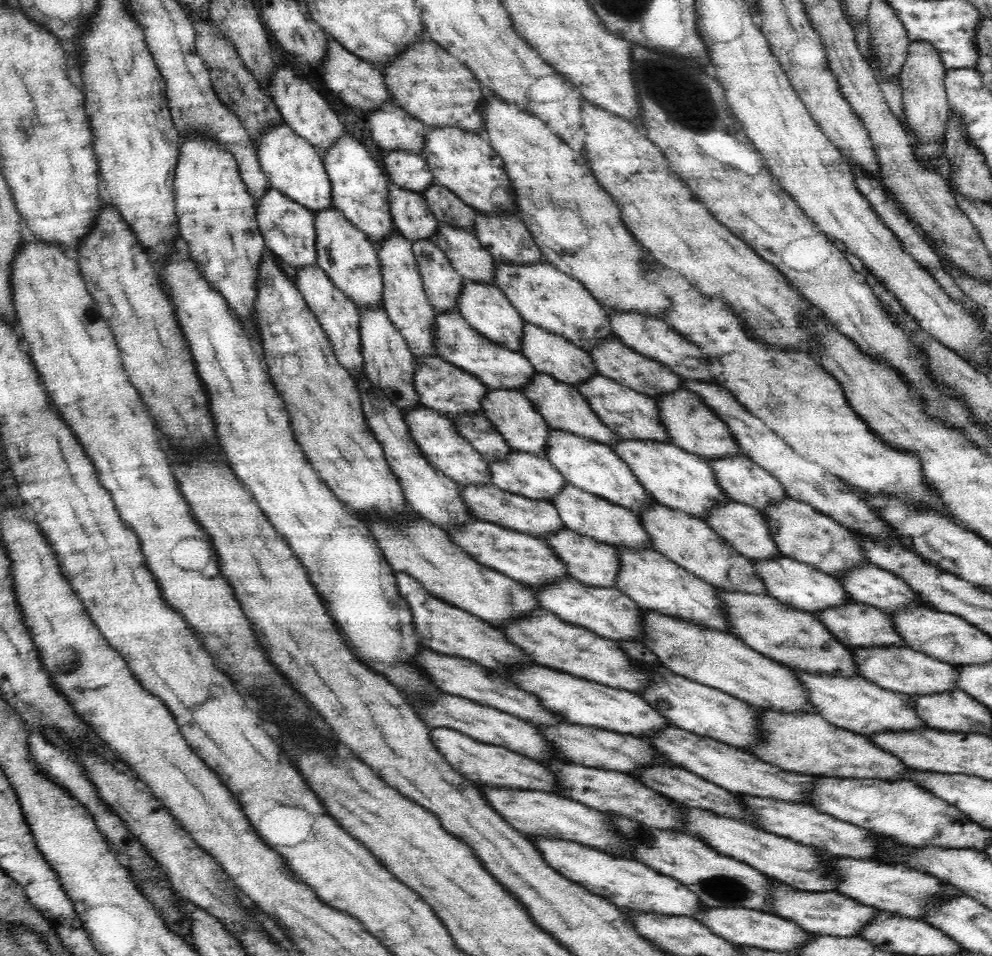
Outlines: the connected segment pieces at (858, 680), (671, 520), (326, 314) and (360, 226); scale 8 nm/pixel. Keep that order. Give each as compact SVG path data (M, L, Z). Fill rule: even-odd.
M794 671L803 682L803 686L807 686L811 694L809 700L815 706L815 710L824 720L838 728L866 736L932 729L916 712L913 697L907 694L884 690L862 677L820 677L804 671Z
M656 503L653 507L650 507L647 511L642 511L638 515L641 518L644 530L647 530L651 538L653 549L663 554L665 558L668 558L677 566L686 569L689 573L694 574L694 576L699 577L700 580L707 582L718 590L752 595L769 595L763 578L760 578L756 572L756 564L736 552L707 522L686 513L666 508L660 503Z
M319 265L297 269L297 276L295 286L326 333L336 360L354 377L355 382L366 379L360 339L360 310L328 279Z
M350 133L328 148L323 156L323 163L332 183L333 207L356 226L356 229L364 233L375 246L381 246L396 231L389 203L390 180L386 173L370 157L364 145Z

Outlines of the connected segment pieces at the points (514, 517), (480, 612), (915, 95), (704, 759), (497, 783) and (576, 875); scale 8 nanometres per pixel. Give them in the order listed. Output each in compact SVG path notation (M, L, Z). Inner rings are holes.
M468 485L460 487L463 501L467 503L471 515L477 518L478 521L492 522L506 529L539 539L566 529L564 521L560 518L554 503L524 498L523 496L500 490L495 485L484 485L482 487Z
M412 513L409 521L401 526L378 521L374 515L369 519L353 514L365 525L365 530L382 549L385 561L395 572L403 572L415 578L434 597L456 606L456 608L477 616L491 627L502 630L512 621L522 620L534 611L541 611L534 590L510 577L480 565L462 550L448 532L433 525L430 521Z
M914 40L908 47L908 54L902 66L900 84L903 86L903 109L906 115L907 133L915 156L931 168L928 156L934 158L938 149L938 140L945 140L945 123L950 110L945 87L947 67L943 65L936 47L923 40Z
M670 725L657 735L646 738L648 743L655 746L660 754L678 767L684 768L708 782L749 798L764 798L788 804L814 807L812 798L816 790L816 782L820 777L816 775L798 774L794 771L781 770L774 764L760 761L750 752L737 749L712 738L692 734L680 727Z
M442 727L431 729L431 739L435 743L435 747L444 755L444 759L448 760L450 766L454 767L467 780L474 781L477 786L493 790L546 792L568 798L564 797L564 793L558 789L556 775L552 775L552 772L548 771L543 764L536 763L518 753L513 753L501 746L477 741L457 730Z
M540 838L532 842L537 846L548 866L563 874L564 878L582 885L591 894L607 899L620 910L695 919L704 908L704 904L696 894L688 890L683 882L658 874L653 868L638 860L616 858L588 846L582 846L578 842L566 842L554 838Z

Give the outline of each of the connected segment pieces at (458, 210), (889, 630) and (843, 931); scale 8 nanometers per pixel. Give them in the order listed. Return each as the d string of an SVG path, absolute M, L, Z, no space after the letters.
M434 184L423 195L438 222L474 232L477 211L460 201L452 191Z
M850 603L843 607L834 607L814 614L827 629L843 643L844 646L854 650L856 647L869 649L872 647L908 647L907 642L898 634L890 614L883 610L862 603Z
M773 879L774 896L772 902L777 915L794 921L800 928L812 935L830 937L860 937L861 933L876 919L878 910L872 906L865 906L856 900L839 895L837 892L813 894L793 890L792 887Z

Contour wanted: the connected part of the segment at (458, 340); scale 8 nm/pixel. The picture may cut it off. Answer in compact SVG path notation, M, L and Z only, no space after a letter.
M436 313L434 343L439 358L479 378L490 390L522 391L535 377L534 365L523 356L488 341L459 314Z

